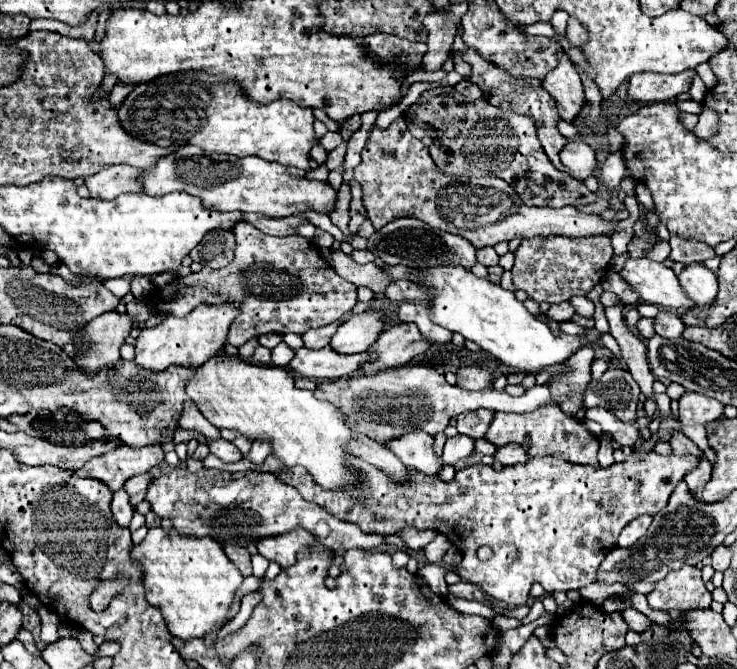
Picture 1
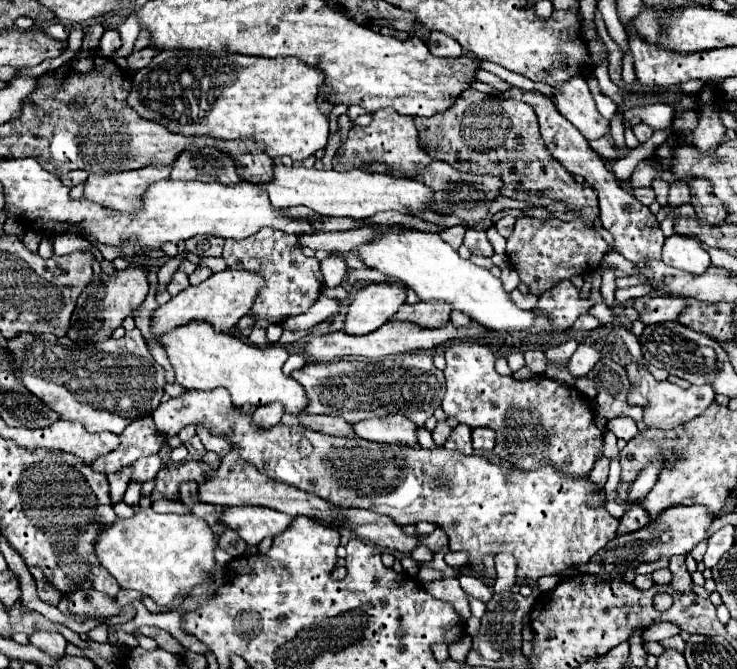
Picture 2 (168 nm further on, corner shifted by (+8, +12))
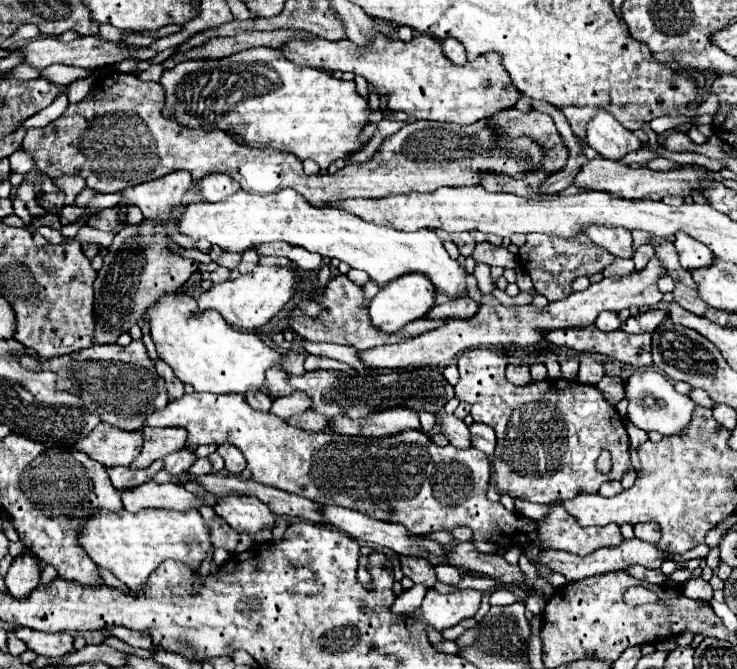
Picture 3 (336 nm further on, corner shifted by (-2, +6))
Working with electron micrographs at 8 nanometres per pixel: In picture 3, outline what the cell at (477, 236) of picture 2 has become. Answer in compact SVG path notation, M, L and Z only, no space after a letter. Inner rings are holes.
M480 242L474 248L474 260L484 262L488 266L502 266L502 268L516 268L516 256L510 254L504 246L494 246L490 242Z

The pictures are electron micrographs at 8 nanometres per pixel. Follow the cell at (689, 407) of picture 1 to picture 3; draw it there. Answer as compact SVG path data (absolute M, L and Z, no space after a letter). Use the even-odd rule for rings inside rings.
M638 368L626 382L626 394L630 398L628 420L646 432L656 430L662 436L682 434L696 410L696 402L690 396L676 392L672 382L656 368Z

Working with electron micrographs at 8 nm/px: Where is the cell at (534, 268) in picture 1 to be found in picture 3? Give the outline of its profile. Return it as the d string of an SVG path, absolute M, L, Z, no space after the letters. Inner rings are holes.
M528 234L518 252L518 266L530 274L534 290L546 296L550 302L568 296L572 290L570 284L576 276L592 276L596 272L602 272L614 260L614 254L600 248L584 234L576 234L574 238L558 238L554 234Z

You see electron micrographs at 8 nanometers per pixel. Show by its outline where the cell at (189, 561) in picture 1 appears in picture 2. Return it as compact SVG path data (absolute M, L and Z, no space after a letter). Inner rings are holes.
M140 508L132 518L116 518L100 530L94 542L98 562L116 578L120 588L138 590L150 596L158 606L168 606L176 596L190 596L190 590L212 578L216 568L214 548L218 544L210 526L196 516L158 514L152 508Z

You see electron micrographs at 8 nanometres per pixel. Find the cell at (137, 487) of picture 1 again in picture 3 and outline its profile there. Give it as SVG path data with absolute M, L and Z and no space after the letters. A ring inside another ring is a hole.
M184 448L184 450L178 450L178 452L168 454L164 458L164 470L170 472L170 474L180 474L180 472L186 472L192 466L194 460L196 460L194 452Z

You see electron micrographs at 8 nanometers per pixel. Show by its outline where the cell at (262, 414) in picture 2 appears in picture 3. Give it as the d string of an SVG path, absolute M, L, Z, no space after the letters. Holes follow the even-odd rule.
M296 392L296 394L290 394L290 396L274 400L270 412L276 414L278 418L282 418L282 420L288 420L290 416L302 414L308 408L310 408L310 398L306 394L298 394Z

